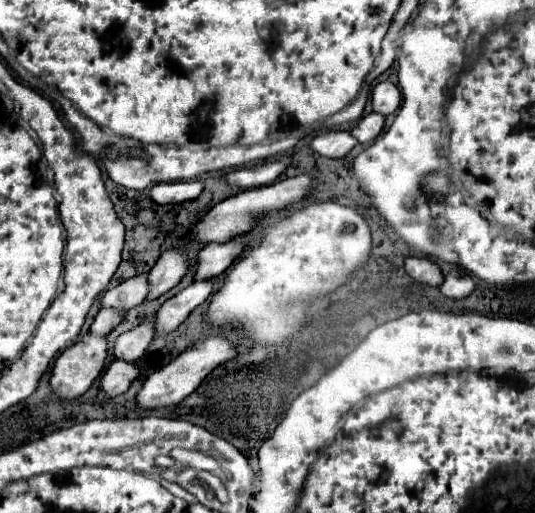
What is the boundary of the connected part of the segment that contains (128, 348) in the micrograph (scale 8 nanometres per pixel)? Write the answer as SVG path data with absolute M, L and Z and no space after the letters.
M148 316L142 324L118 336L114 344L114 356L134 362L144 354L144 350L150 346L154 336L156 336L156 316Z

